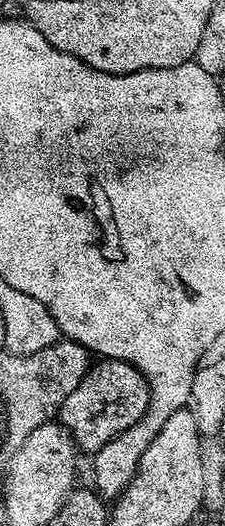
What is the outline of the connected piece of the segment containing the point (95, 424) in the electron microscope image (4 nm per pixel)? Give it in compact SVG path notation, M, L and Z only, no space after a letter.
M102 359L87 371L84 379L68 395L68 399L64 399L60 410L60 424L73 437L79 450L87 449L88 454L94 455L145 414L149 399L150 384L137 367L126 361Z

